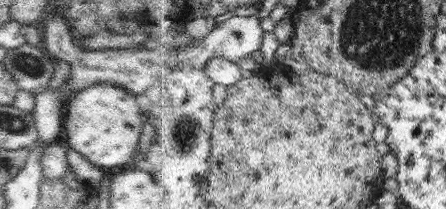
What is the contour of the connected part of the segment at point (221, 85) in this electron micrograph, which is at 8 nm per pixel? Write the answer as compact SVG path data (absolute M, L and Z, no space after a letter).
M209 56L209 62L203 68L213 77L213 82L215 82L215 102L218 106L226 98L227 86L243 80L241 66L223 56Z

